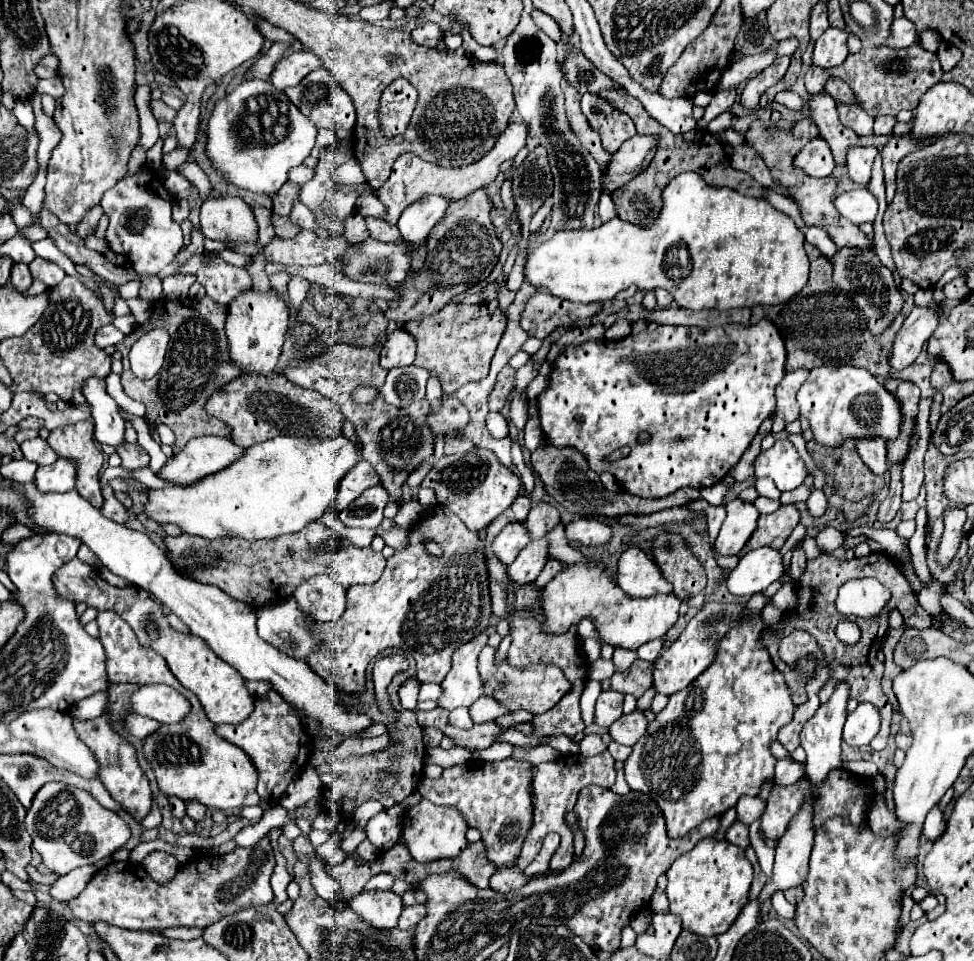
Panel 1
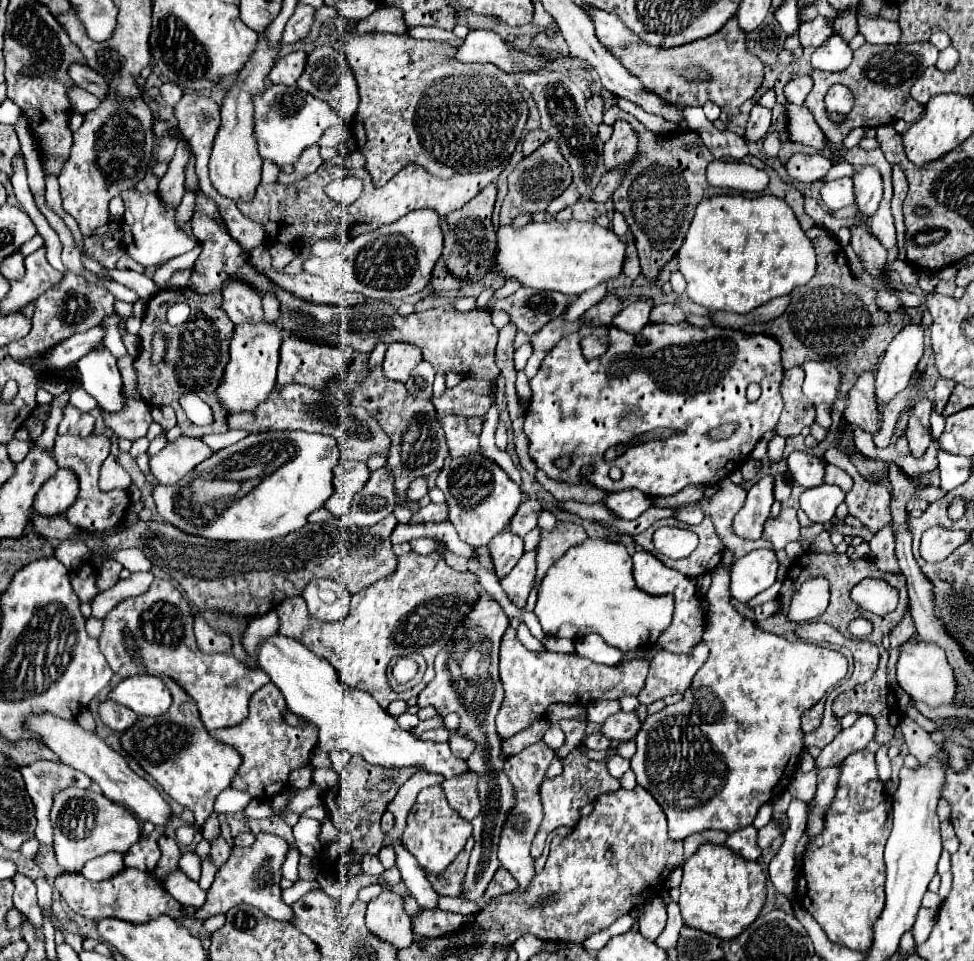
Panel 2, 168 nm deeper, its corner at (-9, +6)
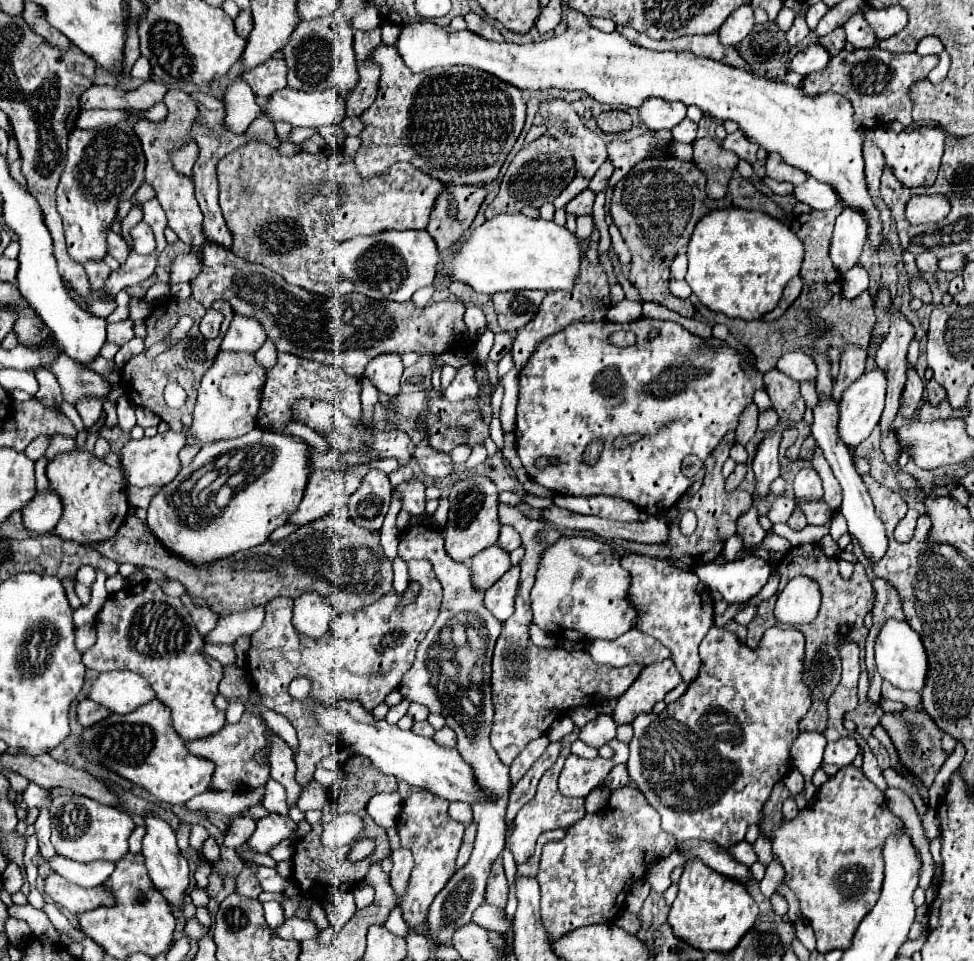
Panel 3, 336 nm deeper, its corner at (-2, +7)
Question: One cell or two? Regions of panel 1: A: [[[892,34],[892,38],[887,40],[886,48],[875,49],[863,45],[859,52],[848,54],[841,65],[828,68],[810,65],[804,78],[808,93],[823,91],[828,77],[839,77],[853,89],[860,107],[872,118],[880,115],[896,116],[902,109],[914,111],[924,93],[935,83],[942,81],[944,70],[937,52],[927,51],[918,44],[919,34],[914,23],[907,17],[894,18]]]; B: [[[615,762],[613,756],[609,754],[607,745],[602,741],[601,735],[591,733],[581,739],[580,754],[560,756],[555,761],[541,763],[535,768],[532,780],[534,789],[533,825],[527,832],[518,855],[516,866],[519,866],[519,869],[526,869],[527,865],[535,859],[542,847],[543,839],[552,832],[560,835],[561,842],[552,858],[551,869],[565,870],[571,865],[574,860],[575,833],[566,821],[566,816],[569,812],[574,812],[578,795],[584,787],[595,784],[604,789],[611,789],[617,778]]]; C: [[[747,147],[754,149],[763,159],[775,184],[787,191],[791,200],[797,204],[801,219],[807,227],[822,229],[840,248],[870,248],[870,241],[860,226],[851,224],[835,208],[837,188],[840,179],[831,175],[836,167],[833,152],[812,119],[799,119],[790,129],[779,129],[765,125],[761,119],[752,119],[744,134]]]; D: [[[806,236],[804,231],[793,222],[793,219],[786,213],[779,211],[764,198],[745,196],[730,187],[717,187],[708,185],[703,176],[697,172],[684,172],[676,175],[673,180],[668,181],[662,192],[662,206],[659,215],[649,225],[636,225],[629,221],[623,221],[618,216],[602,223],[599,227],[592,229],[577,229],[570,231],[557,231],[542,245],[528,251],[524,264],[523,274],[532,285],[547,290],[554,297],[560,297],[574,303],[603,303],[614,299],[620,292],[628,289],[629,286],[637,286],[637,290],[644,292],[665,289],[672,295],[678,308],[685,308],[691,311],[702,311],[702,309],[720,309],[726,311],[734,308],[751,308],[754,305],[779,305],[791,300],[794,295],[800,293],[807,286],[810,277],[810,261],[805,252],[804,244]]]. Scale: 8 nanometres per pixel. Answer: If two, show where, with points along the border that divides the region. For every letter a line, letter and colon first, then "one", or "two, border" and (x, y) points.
A: two, border (917, 44), (911, 44), (903, 48), (887, 47)
B: two, border (607, 751), (605, 750), (590, 756), (580, 754)
C: two, border (819, 136), (812, 138), (798, 152), (794, 163), (811, 176), (831, 175)
D: one

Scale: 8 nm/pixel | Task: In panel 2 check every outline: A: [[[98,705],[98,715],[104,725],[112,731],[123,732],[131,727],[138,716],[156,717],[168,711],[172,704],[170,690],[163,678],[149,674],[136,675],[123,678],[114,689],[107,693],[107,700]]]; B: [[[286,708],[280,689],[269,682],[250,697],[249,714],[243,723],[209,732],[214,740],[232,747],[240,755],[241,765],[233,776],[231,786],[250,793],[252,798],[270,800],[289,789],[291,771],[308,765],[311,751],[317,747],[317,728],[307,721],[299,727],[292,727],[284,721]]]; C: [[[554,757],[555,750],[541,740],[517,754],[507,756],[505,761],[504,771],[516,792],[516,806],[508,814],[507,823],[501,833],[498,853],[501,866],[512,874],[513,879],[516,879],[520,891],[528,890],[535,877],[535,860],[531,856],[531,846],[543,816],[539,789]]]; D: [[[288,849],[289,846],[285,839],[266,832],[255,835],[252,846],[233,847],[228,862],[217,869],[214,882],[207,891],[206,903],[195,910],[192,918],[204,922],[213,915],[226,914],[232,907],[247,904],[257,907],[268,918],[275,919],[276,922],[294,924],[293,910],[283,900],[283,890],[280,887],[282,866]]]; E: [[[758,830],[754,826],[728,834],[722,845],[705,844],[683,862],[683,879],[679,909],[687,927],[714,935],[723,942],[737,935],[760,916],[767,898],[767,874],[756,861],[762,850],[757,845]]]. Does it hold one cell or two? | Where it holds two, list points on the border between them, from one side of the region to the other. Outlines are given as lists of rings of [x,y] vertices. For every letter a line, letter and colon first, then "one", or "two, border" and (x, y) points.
A: two, border (107, 700), (111, 699), (126, 706), (138, 715)
B: one
C: one
D: one
E: two, border (721, 845), (731, 853), (735, 853), (746, 860), (755, 861)

